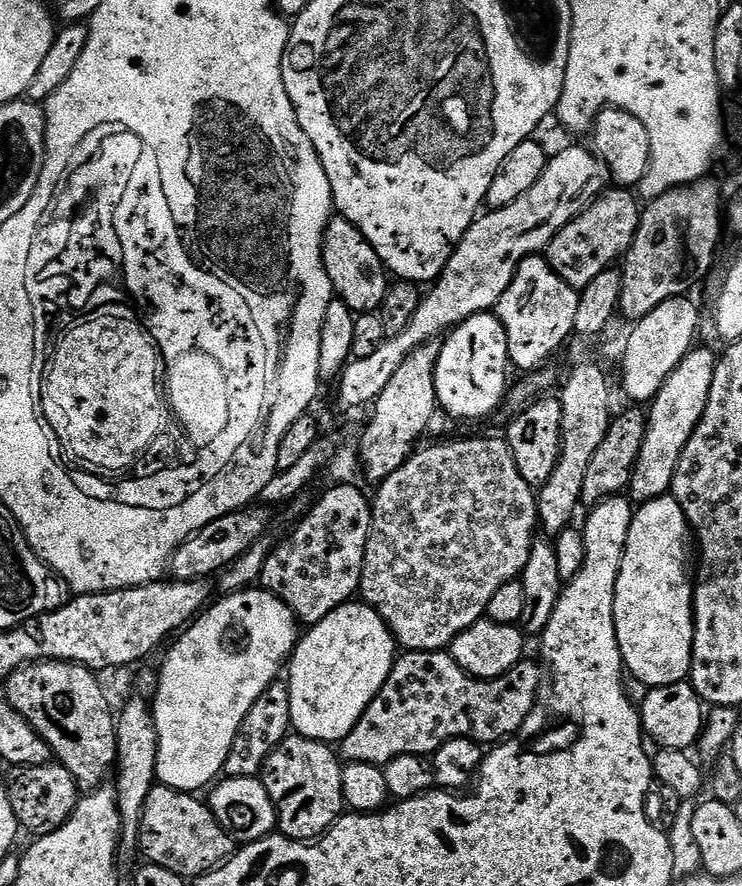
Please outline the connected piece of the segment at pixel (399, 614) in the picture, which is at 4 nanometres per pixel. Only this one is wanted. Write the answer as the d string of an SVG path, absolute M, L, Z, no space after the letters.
M500 438L500 440L452 440L449 444L442 444L446 442L436 442L433 448L421 447L419 450L413 452L405 464L396 470L394 474L390 474L390 478L383 481L376 490L372 500L372 525L370 526L370 538L366 542L366 558L362 566L362 578L360 579L359 595L362 597L363 603L368 604L373 610L378 613L384 621L388 624L392 635L396 637L397 645L401 649L410 652L438 652L447 649L454 642L454 638L458 638L470 626L474 626L480 620L485 619L488 607L490 606L490 598L494 598L494 594L498 594L498 590L502 590L502 586L506 586L506 582L511 580L519 580L524 575L524 567L532 553L532 546L538 536L538 517L536 515L536 501L538 499L537 493L534 491L533 485L526 482L526 478L522 478L522 474L518 474L518 462L514 462L514 454L510 450L507 439Z

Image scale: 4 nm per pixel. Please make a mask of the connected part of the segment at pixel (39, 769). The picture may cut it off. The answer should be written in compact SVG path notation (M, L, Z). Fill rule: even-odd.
M59 762L21 768L15 775L8 780L10 806L16 815L17 825L23 831L25 828L33 832L33 837L39 838L58 830L72 817L82 799L80 787L74 782L70 770L66 770Z

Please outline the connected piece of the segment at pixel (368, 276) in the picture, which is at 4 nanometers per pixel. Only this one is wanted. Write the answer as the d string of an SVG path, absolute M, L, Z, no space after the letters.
M333 218L324 232L324 269L332 283L332 291L357 314L376 312L390 287L390 273L378 258L374 246L348 220Z

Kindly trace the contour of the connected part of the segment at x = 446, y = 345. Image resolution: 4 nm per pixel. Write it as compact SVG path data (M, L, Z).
M492 312L474 314L451 329L447 333L446 339L440 344L440 357L436 363L436 373L434 374L437 405L453 421L480 420L490 415L499 404L505 403L506 393L510 388L508 372L510 373L508 343L502 322Z

